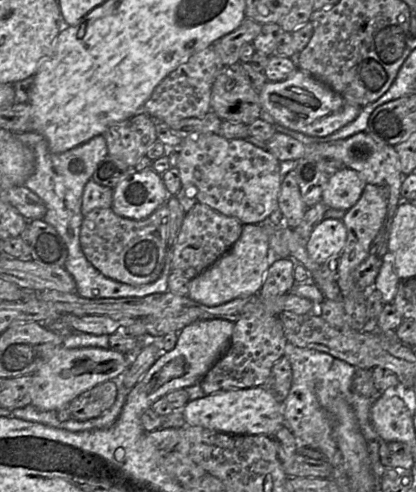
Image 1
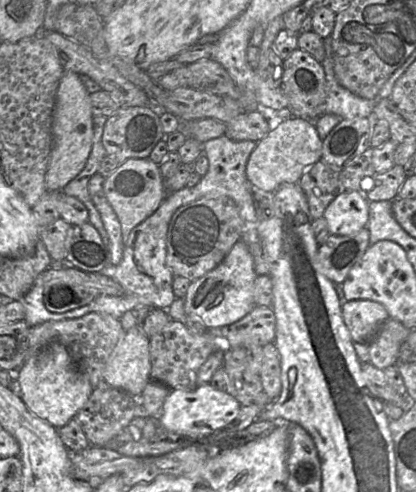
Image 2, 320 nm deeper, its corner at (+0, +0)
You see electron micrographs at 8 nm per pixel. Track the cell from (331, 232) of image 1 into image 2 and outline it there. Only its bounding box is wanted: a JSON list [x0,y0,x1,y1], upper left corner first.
[323,190,369,235]

